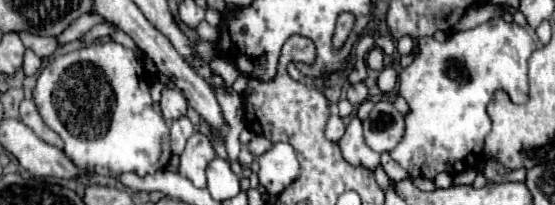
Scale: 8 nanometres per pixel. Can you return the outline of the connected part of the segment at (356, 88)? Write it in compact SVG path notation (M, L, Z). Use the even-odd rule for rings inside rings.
M364 82L350 84L350 88L348 88L348 100L350 100L354 106L362 104L366 98L368 98L368 88L366 88Z

